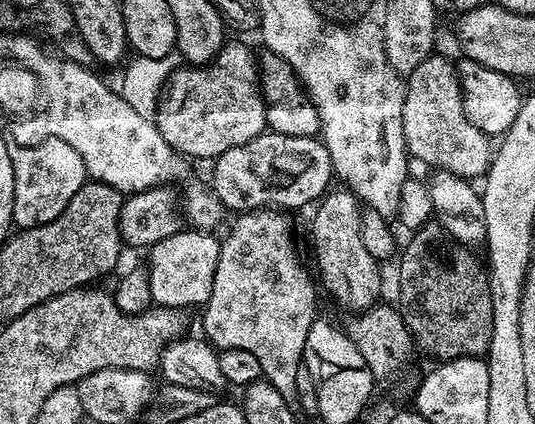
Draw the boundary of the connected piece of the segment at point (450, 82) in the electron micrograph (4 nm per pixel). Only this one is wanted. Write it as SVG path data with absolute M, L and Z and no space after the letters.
M431 55L414 68L412 75L406 80L406 98L402 108L402 118L406 151L413 160L415 157L416 160L431 165L431 170L451 173L467 179L481 178L489 169L492 141L487 134L472 127L472 123L468 123L468 115L464 115L462 88L458 83L458 70L453 60L450 62L446 57Z

